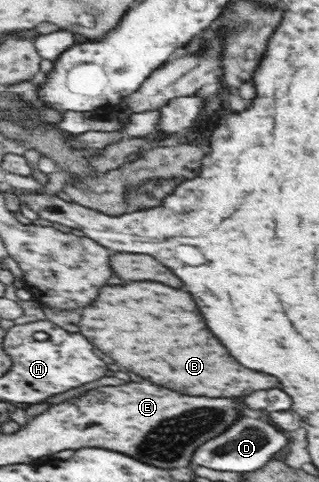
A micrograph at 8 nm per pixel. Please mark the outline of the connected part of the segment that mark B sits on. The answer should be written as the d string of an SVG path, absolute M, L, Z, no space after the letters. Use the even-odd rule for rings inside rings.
M131 282L131 284L125 284L125 286L103 286L101 288L101 294L97 296L97 300L91 306L80 310L80 312L83 312L83 318L80 320L80 333L83 336L87 336L93 342L93 346L97 346L105 354L109 354L121 368L125 368L129 372L135 372L135 374L151 380L153 384L161 384L161 386L165 386L169 390L177 390L177 392L183 392L183 394L189 394L189 396L209 396L209 398L233 398L233 396L247 396L247 394L251 394L255 390L279 388L277 378L273 378L269 374L257 374L253 370L247 370L243 366L237 366L237 360L233 356L229 356L229 352L221 346L221 342L217 342L217 338L207 330L205 320L203 320L199 308L195 306L195 302L191 300L191 296L187 292L169 288L169 286L161 284L161 282Z

